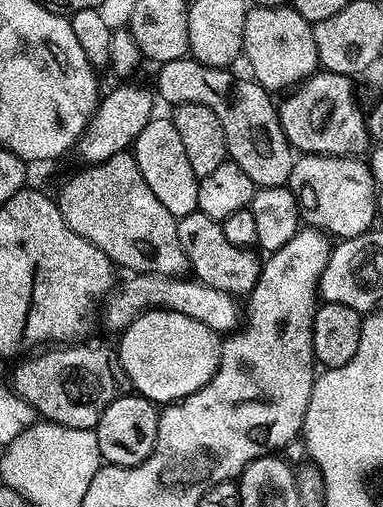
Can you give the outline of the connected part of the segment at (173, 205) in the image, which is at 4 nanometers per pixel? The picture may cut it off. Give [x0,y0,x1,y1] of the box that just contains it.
[131,117,199,219]

